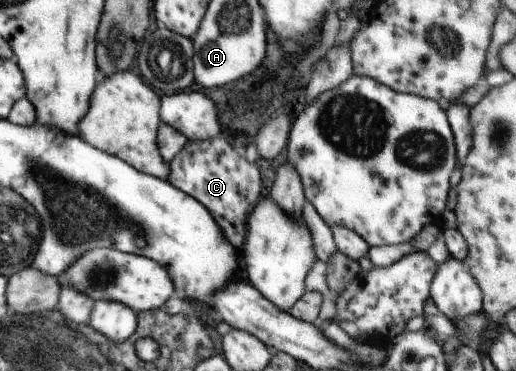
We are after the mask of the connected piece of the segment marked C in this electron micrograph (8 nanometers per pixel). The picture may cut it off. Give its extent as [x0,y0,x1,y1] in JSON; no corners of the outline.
[167,135,262,249]

